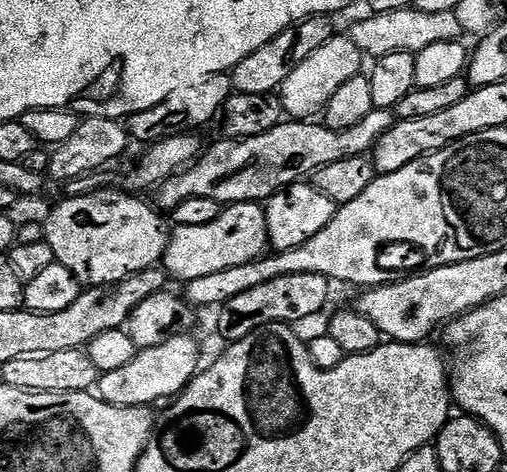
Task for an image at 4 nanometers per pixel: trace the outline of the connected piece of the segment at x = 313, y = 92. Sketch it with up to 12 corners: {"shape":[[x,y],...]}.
{"shape":[[335,34],[281,83],[286,117],[324,113],[362,75],[363,53]]}

